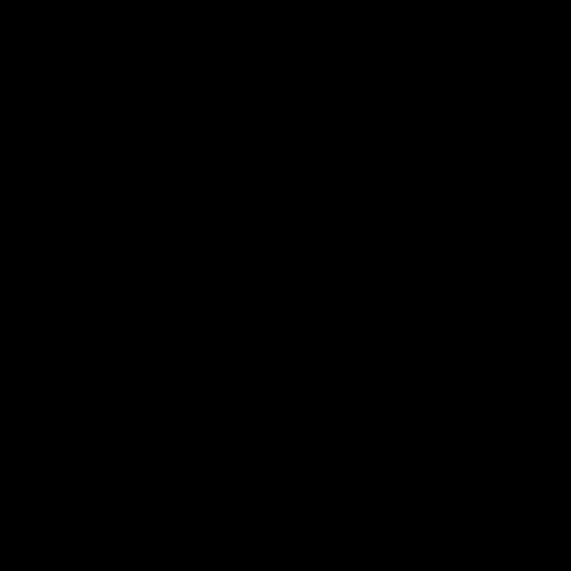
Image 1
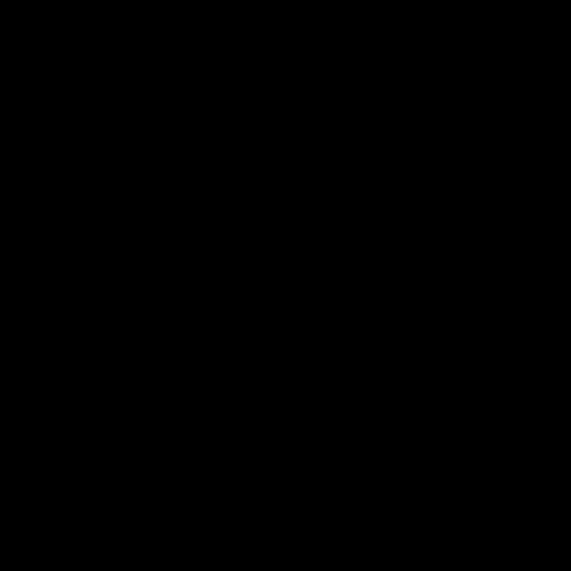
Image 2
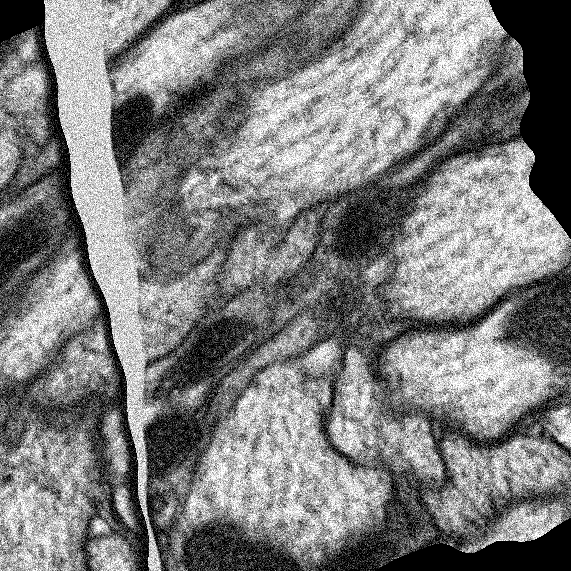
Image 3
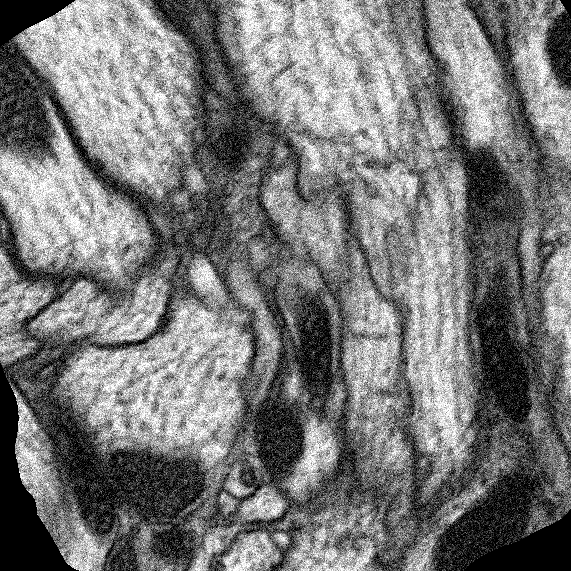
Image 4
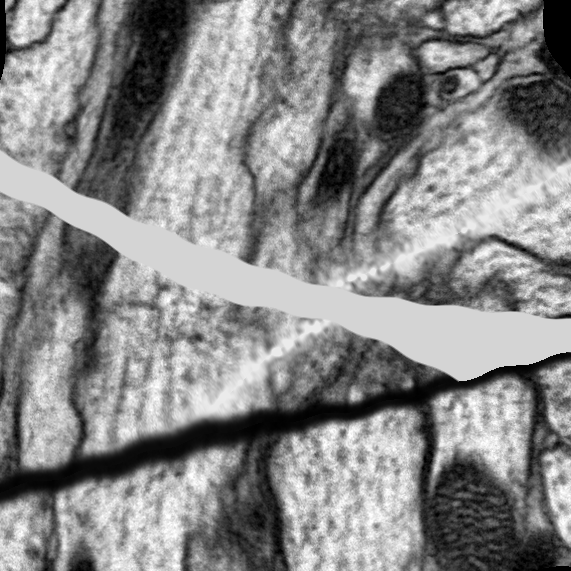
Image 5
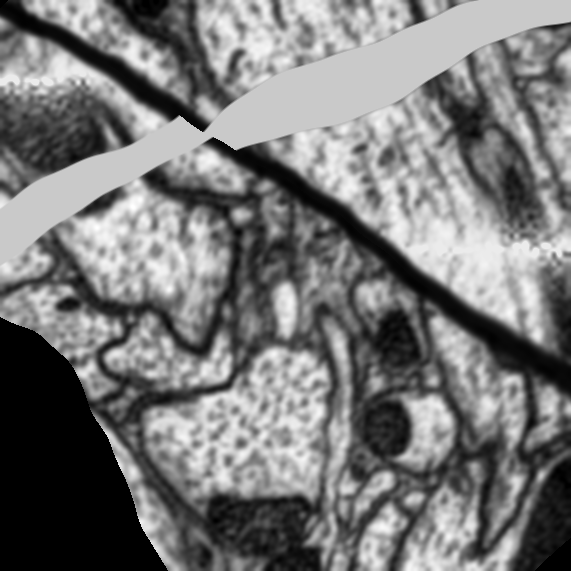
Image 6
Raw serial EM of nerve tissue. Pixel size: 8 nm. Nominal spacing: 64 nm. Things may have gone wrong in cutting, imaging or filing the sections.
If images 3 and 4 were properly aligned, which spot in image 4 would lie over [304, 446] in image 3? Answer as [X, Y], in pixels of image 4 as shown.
[166, 352]

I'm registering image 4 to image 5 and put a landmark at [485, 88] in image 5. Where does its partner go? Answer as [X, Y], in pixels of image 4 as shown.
[218, 484]

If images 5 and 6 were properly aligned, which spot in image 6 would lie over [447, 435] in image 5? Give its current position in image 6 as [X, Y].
[137, 192]

